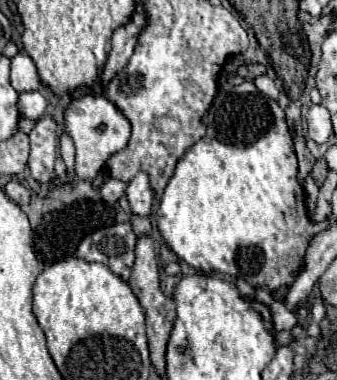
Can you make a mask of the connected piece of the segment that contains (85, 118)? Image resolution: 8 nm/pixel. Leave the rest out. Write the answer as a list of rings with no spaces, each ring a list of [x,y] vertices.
[[[83,95],[73,99],[63,113],[63,129],[75,143],[75,173],[81,181],[91,181],[99,169],[103,167],[105,159],[121,151],[129,139],[129,121],[117,111],[117,107],[105,99],[103,95]]]

